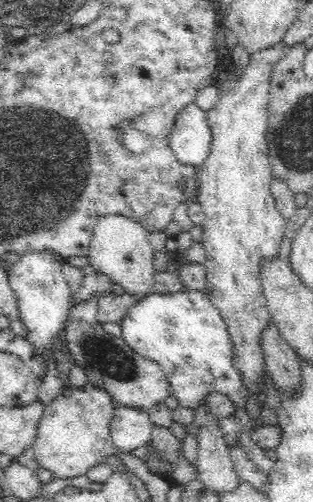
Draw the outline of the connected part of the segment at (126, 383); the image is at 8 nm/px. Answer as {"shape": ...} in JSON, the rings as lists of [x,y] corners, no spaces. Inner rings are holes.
{"shape":[[[110,289],[102,293],[96,292],[92,298],[74,304],[63,331],[65,350],[72,361],[84,369],[90,382],[115,396],[115,402],[119,407],[149,413],[165,405],[165,400],[171,395],[170,381],[156,362],[141,358],[124,343],[124,340],[104,335],[96,316],[98,304],[106,293],[110,293]]]}

